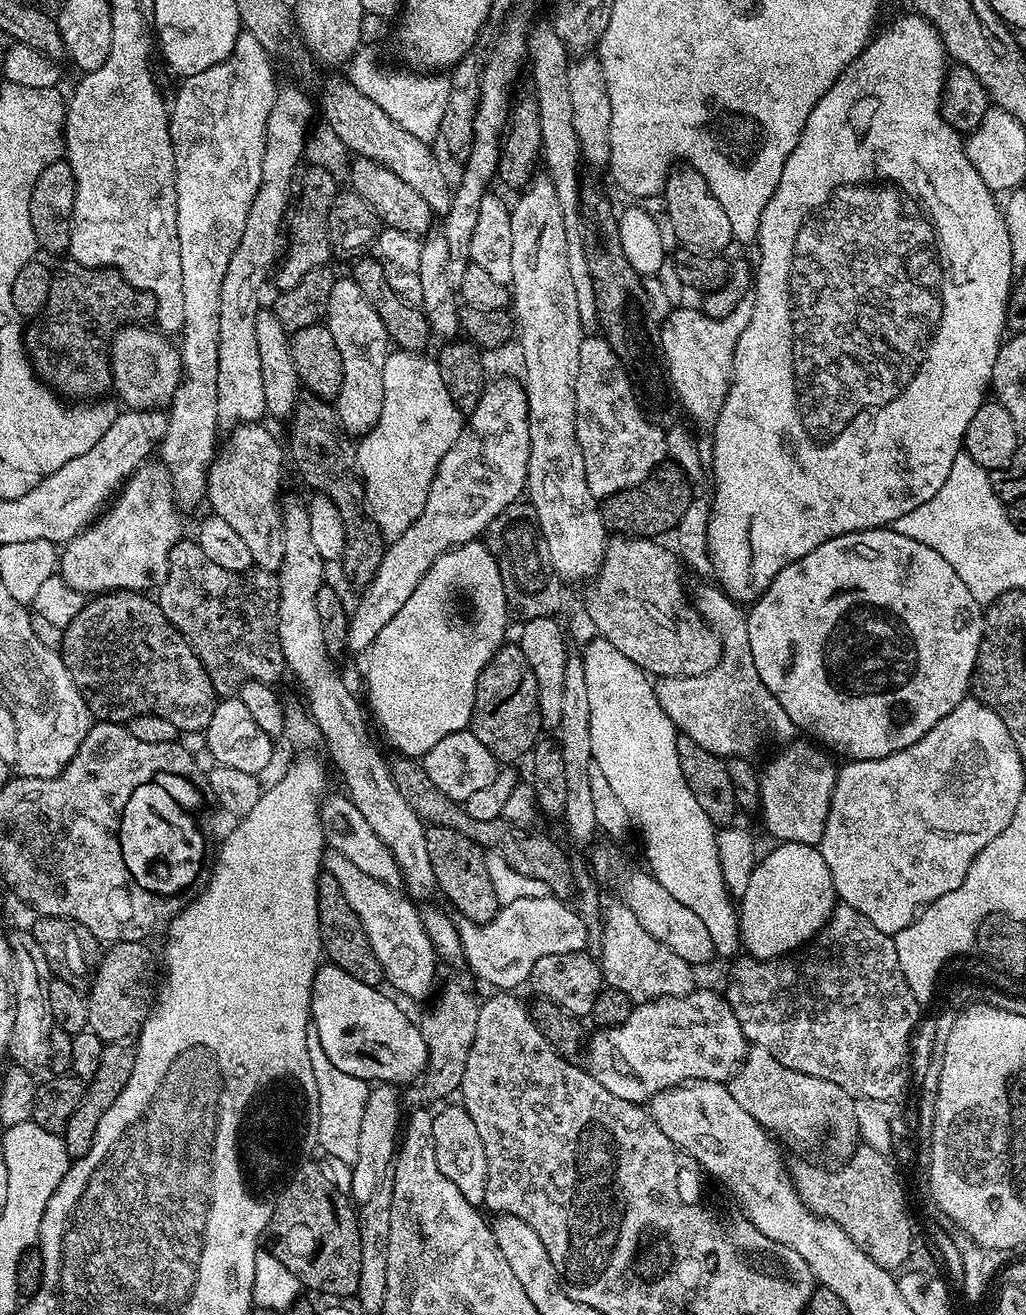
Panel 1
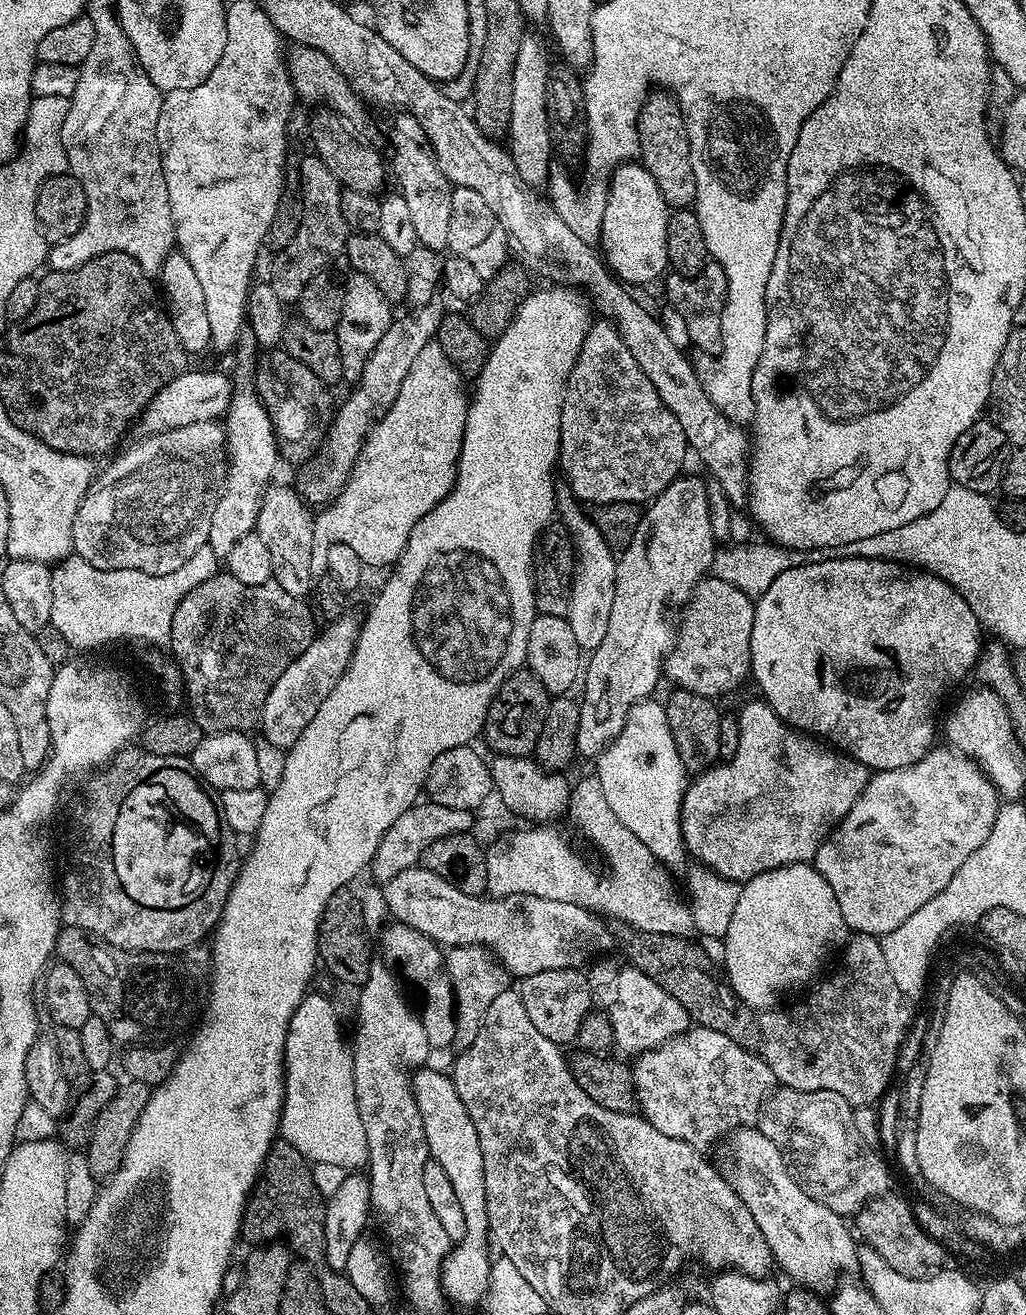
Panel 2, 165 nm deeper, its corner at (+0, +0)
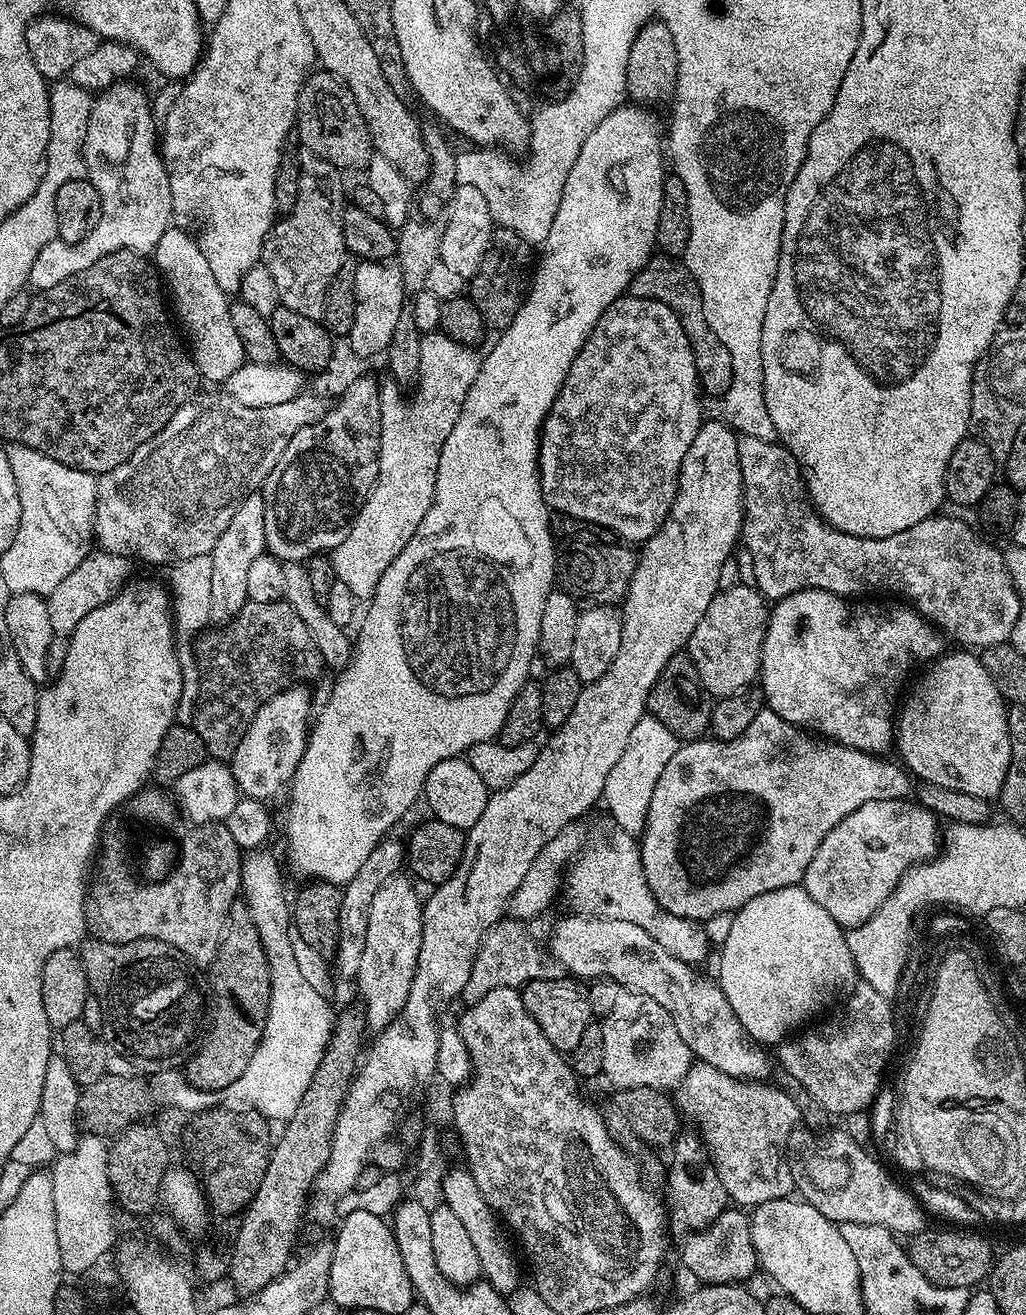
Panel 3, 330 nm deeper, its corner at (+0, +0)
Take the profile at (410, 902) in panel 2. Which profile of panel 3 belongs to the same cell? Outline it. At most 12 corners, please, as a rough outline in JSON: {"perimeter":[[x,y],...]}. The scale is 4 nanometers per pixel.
{"perimeter":[[557,922],[552,956],[654,998],[699,1063],[769,1075],[715,979],[634,922]]}

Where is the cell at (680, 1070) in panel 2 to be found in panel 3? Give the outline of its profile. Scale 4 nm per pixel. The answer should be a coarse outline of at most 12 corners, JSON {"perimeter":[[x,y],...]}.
{"perimeter":[[693,1063],[674,1103],[733,1205],[794,1192],[800,1112],[780,1087]]}

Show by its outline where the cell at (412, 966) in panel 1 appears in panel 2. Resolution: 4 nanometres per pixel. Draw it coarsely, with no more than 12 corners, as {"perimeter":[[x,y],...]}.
{"perimeter":[[390,924],[383,963],[421,1000],[429,1049],[451,1049],[456,999],[445,949]]}

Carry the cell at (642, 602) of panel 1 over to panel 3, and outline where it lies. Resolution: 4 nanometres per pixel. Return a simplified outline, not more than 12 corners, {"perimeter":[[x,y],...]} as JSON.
{"perimeter":[[751,583],[716,593],[686,645],[712,698],[760,675],[770,608]]}

